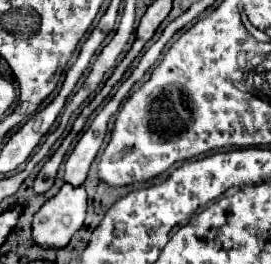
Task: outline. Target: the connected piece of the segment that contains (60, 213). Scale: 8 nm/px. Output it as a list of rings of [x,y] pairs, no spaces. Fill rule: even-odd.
[[[63,184],[33,216],[33,242],[41,248],[65,248],[71,236],[83,226],[87,214],[87,192]]]

